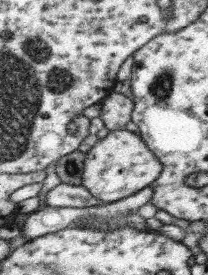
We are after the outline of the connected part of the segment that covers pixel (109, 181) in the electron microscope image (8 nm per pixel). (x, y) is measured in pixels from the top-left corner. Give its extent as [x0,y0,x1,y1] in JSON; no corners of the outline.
[80,129,161,203]

